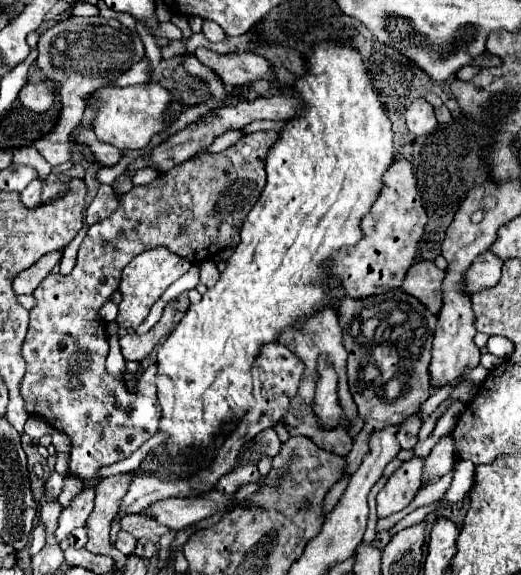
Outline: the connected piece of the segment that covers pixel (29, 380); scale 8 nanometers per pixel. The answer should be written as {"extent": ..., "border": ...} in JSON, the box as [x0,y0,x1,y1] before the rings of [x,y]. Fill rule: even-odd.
{"extent":[21,131,277,481],"border":[[[255,131],[241,137],[235,145],[227,147],[217,155],[193,157],[167,173],[161,173],[153,183],[143,187],[133,187],[121,197],[121,205],[111,217],[89,227],[79,253],[77,265],[71,275],[61,277],[55,273],[47,275],[45,281],[35,289],[33,297],[37,305],[31,309],[29,331],[23,341],[23,359],[27,361],[27,373],[21,383],[21,395],[25,399],[25,409],[29,415],[41,415],[53,429],[65,433],[71,439],[71,461],[69,473],[83,481],[89,481],[105,465],[113,465],[129,457],[139,449],[145,439],[149,439],[159,429],[159,403],[157,403],[156,365],[150,366],[138,376],[135,391],[127,389],[125,379],[113,377],[105,369],[105,357],[109,353],[109,343],[105,337],[105,321],[97,315],[99,307],[109,301],[111,293],[117,291],[123,267],[139,253],[163,245],[177,253],[189,263],[205,261],[223,249],[235,247],[239,243],[239,231],[243,219],[257,203],[265,185],[265,155],[271,143],[277,141],[275,131]]]}

